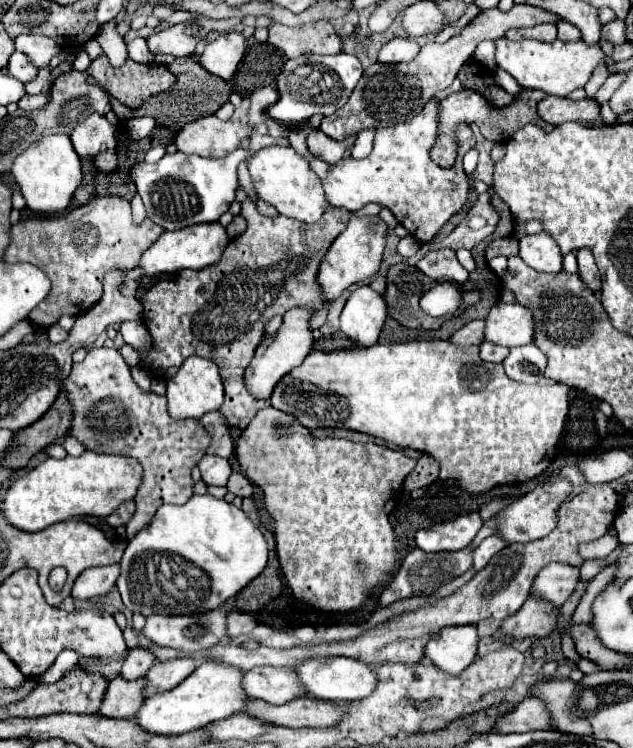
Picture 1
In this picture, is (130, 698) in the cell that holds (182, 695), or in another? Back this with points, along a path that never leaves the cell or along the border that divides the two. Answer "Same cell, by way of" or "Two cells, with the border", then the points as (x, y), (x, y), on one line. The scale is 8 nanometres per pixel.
Two cells, with the border (131, 718), (133, 718), (133, 714), (136, 714), (137, 710), (140, 709), (141, 702), (144, 702), (145, 698)

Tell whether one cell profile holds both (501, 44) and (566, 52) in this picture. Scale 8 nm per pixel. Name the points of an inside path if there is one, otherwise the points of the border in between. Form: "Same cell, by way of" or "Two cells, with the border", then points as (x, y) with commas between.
Same cell, by way of (504, 62)

